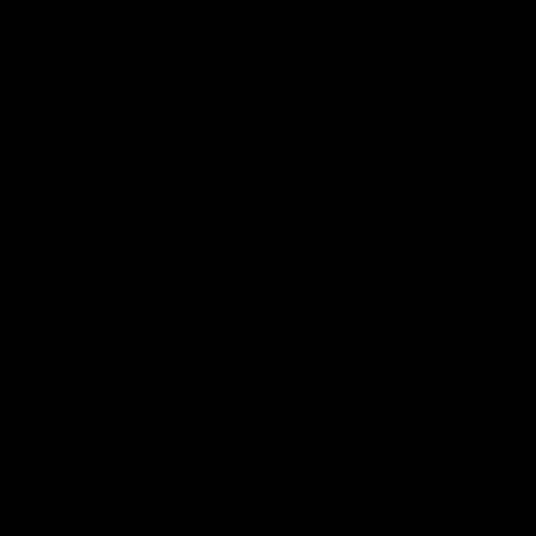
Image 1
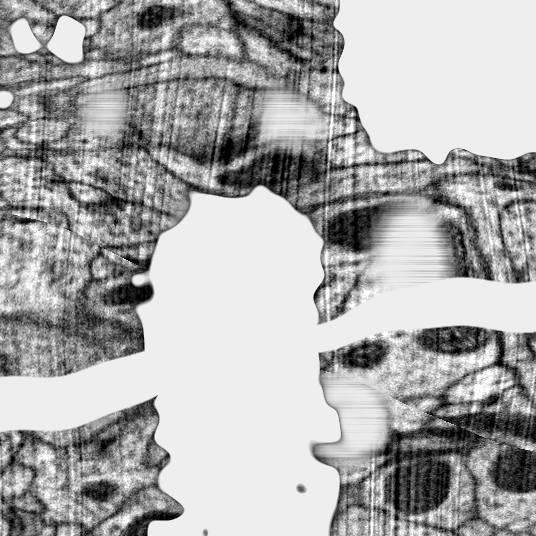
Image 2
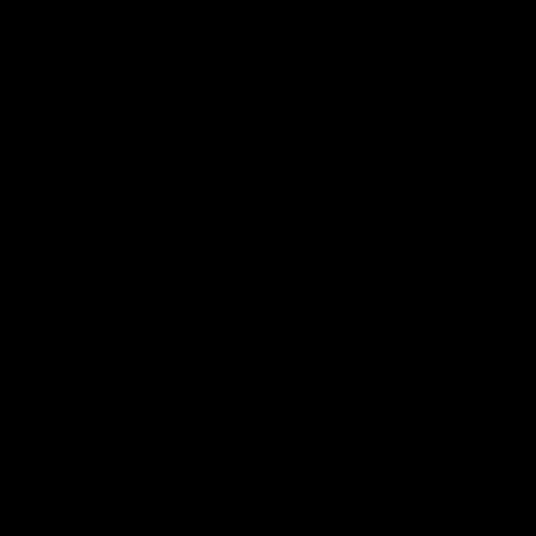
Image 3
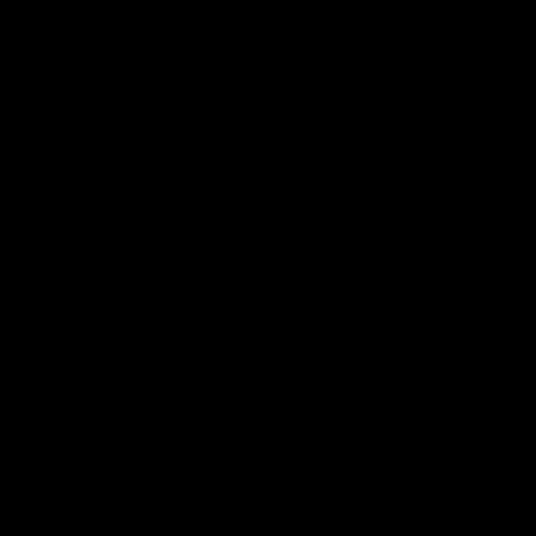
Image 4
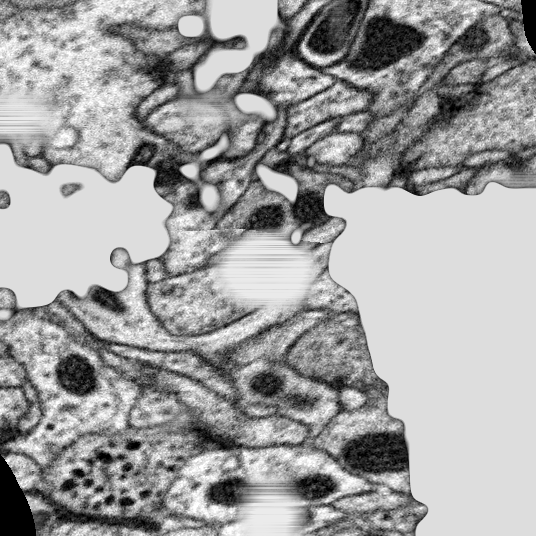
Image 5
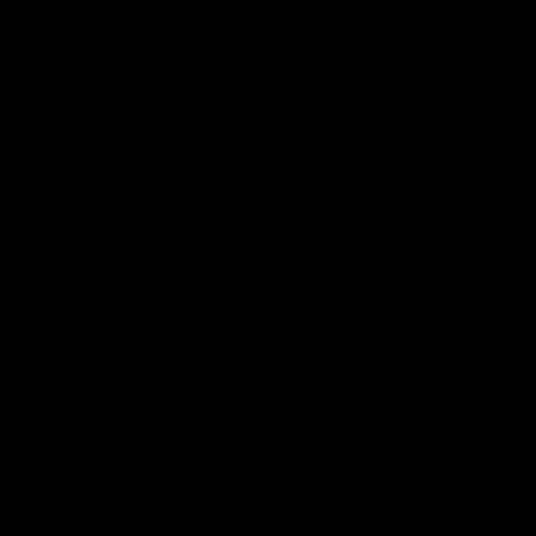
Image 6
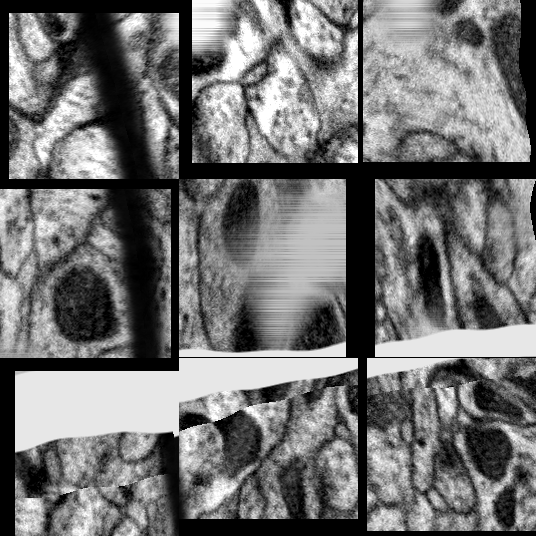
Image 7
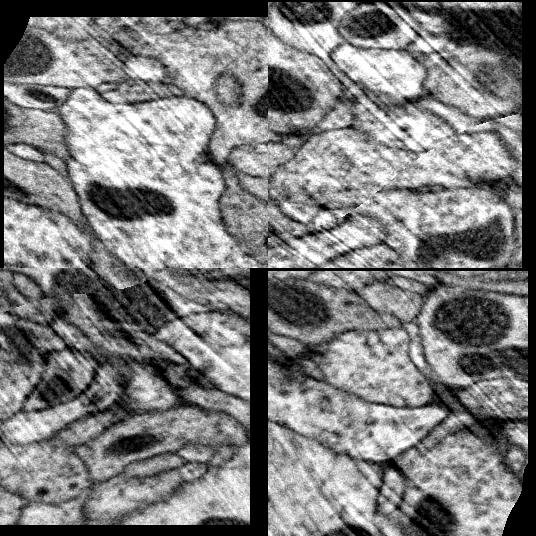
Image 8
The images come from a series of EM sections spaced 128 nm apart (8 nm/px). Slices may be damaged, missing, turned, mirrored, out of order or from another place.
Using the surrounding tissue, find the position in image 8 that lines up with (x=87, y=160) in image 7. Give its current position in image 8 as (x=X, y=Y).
(x=420, y=132)

